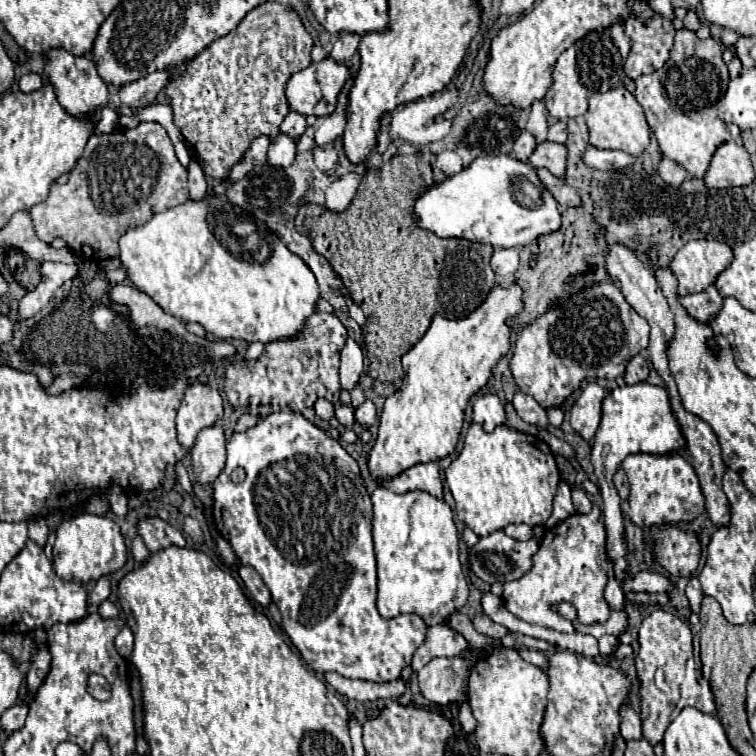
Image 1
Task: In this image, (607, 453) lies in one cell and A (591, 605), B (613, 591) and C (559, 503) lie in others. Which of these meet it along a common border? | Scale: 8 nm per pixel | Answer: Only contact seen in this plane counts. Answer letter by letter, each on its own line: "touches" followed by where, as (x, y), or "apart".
A: touches (605, 537)
B: touches (615, 577)
C: apart

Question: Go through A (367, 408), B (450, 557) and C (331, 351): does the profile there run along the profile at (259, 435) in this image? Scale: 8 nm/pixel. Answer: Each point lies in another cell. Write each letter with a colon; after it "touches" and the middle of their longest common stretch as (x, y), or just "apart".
A: apart
B: touches (377, 576)
C: touches (288, 409)

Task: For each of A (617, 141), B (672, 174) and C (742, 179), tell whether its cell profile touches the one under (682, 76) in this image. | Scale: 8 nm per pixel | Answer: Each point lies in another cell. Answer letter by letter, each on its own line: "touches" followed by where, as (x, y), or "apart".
A: touches (644, 113)
B: touches (677, 163)
C: touches (714, 153)

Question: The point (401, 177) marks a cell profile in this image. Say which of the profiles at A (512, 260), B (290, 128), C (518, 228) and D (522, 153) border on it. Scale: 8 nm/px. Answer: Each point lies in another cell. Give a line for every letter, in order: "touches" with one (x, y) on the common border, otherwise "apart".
A: touches (490, 264)
B: apart
C: touches (436, 234)
D: apart

